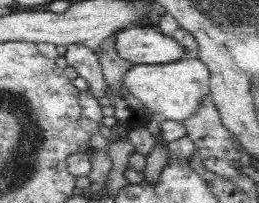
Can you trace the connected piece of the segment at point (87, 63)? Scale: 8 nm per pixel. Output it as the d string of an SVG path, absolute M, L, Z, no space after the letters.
M70 43L64 57L68 66L76 68L78 75L84 77L89 85L90 93L96 99L106 97L109 85L102 75L102 65L100 65L99 58L92 49L79 43Z

